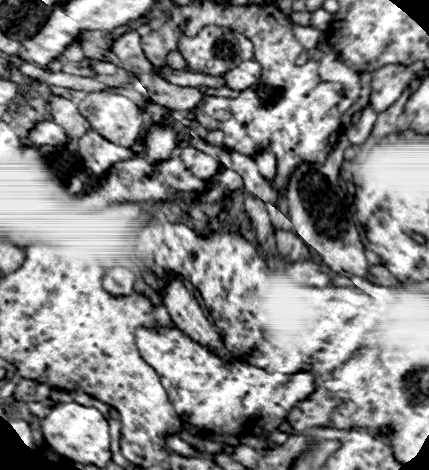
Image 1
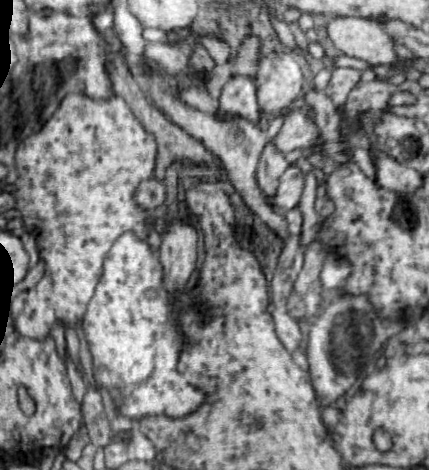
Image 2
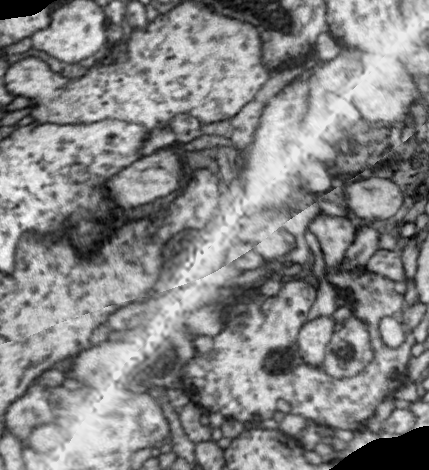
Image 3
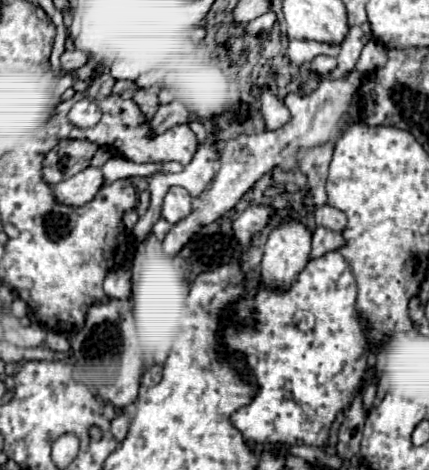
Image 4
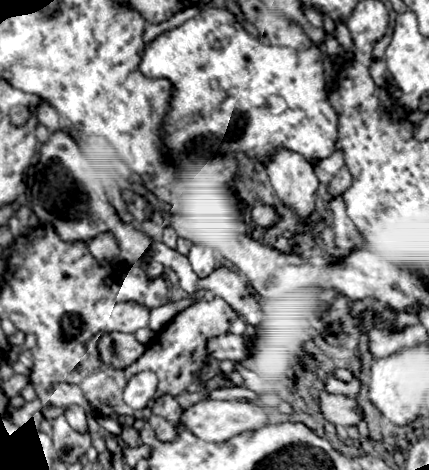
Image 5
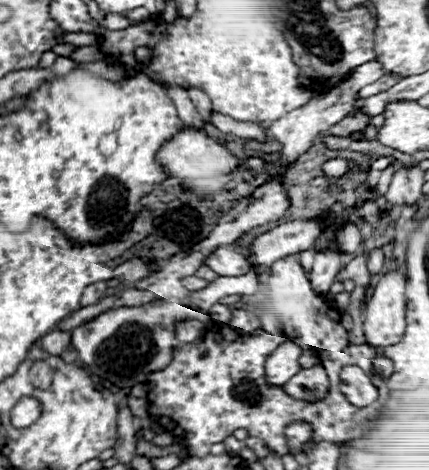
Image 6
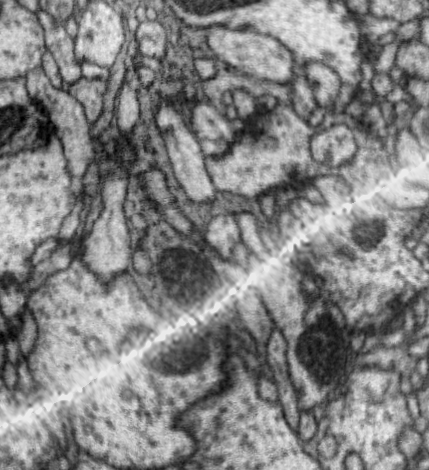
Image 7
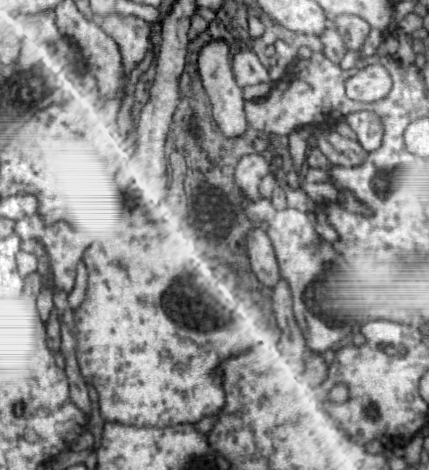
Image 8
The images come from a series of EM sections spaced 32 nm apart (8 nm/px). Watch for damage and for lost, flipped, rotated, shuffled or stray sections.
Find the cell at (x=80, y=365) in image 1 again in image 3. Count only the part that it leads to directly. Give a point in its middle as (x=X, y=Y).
(x=185, y=63)

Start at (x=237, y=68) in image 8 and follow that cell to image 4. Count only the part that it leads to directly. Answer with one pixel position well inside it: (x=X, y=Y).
(x=170, y=115)

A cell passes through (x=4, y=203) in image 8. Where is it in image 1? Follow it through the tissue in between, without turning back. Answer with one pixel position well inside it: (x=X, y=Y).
(x=26, y=388)

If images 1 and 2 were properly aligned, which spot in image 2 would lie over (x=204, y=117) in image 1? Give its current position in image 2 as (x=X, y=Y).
(x=335, y=181)

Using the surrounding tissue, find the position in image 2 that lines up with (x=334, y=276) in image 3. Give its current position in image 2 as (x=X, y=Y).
(x=337, y=139)

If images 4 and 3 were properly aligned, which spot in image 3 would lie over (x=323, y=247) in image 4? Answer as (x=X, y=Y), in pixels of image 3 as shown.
(x=156, y=138)

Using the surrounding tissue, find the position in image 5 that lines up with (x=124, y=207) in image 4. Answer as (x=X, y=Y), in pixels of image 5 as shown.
(x=156, y=279)

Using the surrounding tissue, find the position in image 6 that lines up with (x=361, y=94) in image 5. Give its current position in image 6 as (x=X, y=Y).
(x=130, y=45)

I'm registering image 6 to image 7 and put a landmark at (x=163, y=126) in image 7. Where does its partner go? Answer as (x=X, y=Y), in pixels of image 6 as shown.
(x=321, y=211)

